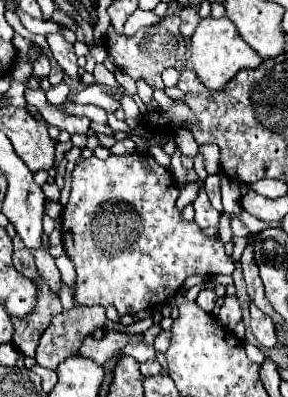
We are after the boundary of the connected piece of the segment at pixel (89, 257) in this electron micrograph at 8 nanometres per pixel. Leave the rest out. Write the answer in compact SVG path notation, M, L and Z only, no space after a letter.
M147 152L111 154L107 160L89 158L73 168L73 184L69 202L61 214L63 248L75 264L75 300L85 306L115 306L119 316L135 314L141 310L155 308L173 298L187 276L217 276L231 274L235 264L225 254L221 240L203 236L201 228L193 222L183 220L175 202L179 188L173 174L159 166Z

